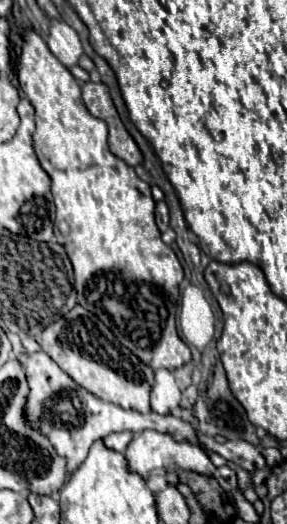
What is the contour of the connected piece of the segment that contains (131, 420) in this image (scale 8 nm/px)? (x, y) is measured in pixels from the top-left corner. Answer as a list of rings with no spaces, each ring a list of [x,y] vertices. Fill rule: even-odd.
[[[35,352],[31,356],[21,354],[17,358],[21,360],[21,364],[25,366],[25,372],[29,376],[31,394],[29,394],[27,408],[25,408],[27,416],[29,416],[29,424],[37,424],[37,428],[41,428],[41,432],[45,432],[49,436],[49,440],[53,440],[53,446],[57,448],[57,452],[61,452],[61,456],[67,458],[67,472],[73,472],[73,468],[77,468],[77,464],[81,464],[81,460],[85,460],[85,456],[95,440],[105,438],[111,432],[131,430],[131,432],[139,434],[149,428],[159,430],[159,432],[169,432],[177,440],[197,440],[203,448],[221,454],[223,458],[239,464],[241,468],[245,468],[249,472],[255,472],[265,466],[265,458],[263,458],[259,446],[253,446],[247,440],[231,440],[225,444],[217,444],[213,438],[203,436],[201,432],[197,432],[191,424],[183,422],[181,418],[159,416],[155,412],[141,414],[141,412],[125,410],[121,406],[115,406],[111,402],[105,402],[105,400],[93,396],[91,392],[81,388],[77,382],[73,382],[73,378],[67,376],[45,352]]]

